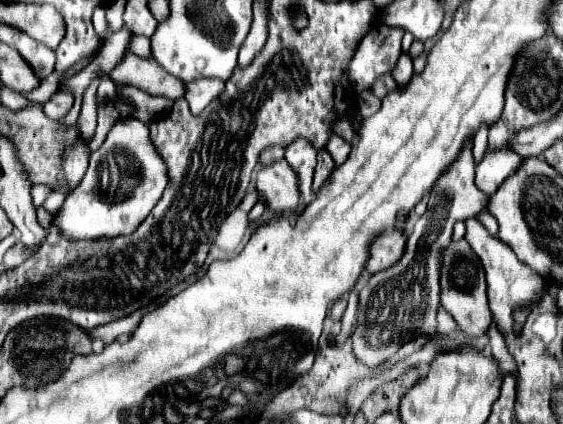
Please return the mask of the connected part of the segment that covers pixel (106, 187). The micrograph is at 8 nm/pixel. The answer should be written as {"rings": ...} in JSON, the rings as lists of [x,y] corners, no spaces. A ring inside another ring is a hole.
{"rings":[[[123,118],[109,130],[99,150],[91,152],[83,180],[65,198],[53,222],[67,240],[97,240],[133,234],[159,202],[167,182],[167,164],[151,142],[149,124],[137,118]]]}

